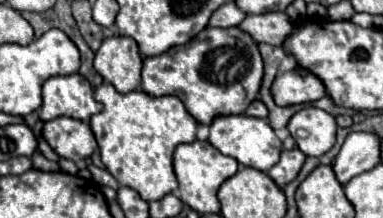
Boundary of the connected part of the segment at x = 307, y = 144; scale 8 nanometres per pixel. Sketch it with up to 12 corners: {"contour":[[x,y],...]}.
{"contour":[[309,106],[287,130],[303,154],[323,156],[335,144],[337,122]]}

